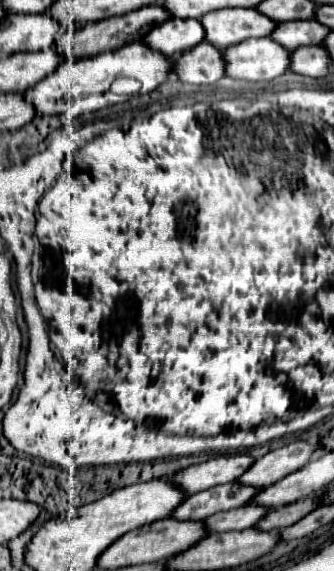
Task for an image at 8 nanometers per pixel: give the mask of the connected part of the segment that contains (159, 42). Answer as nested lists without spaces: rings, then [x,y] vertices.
[[[170,18],[162,26],[156,26],[146,34],[144,42],[154,50],[160,50],[168,58],[184,54],[186,50],[198,46],[206,38],[200,20],[194,18]]]

